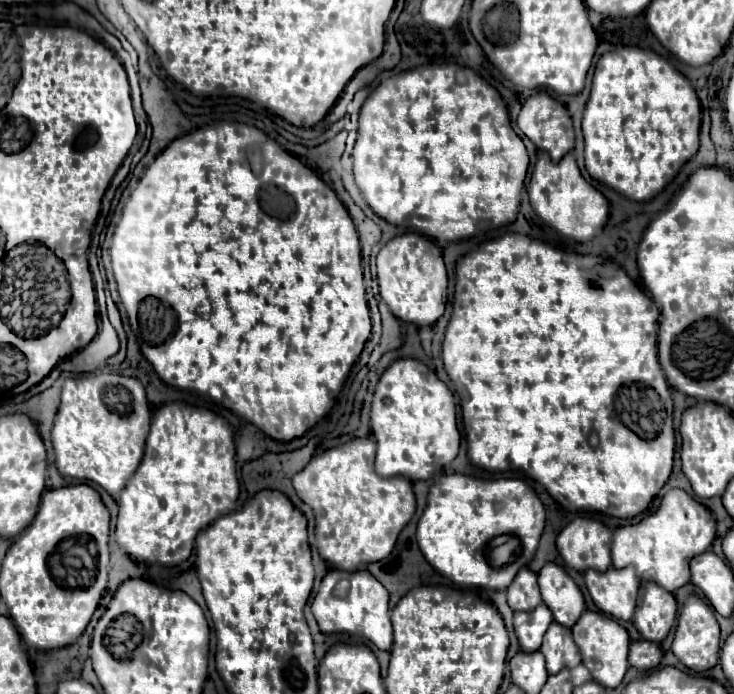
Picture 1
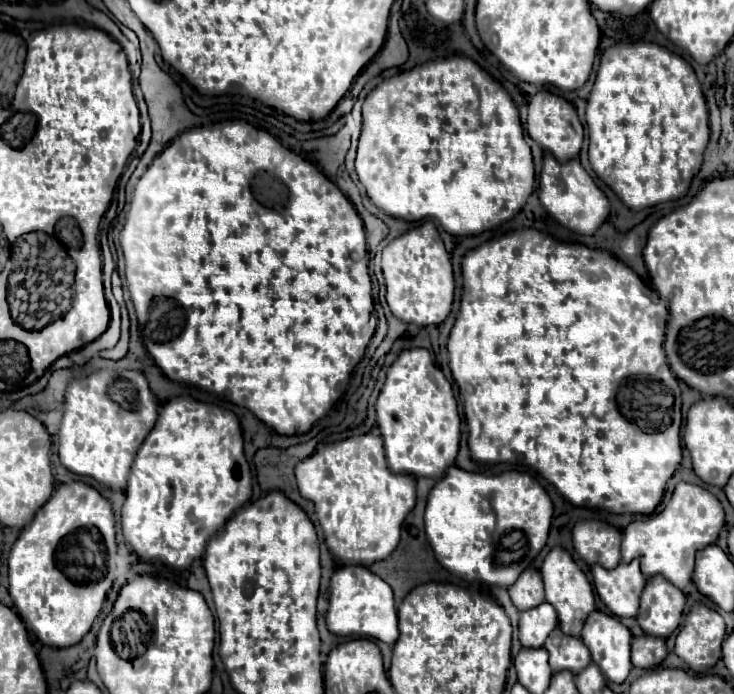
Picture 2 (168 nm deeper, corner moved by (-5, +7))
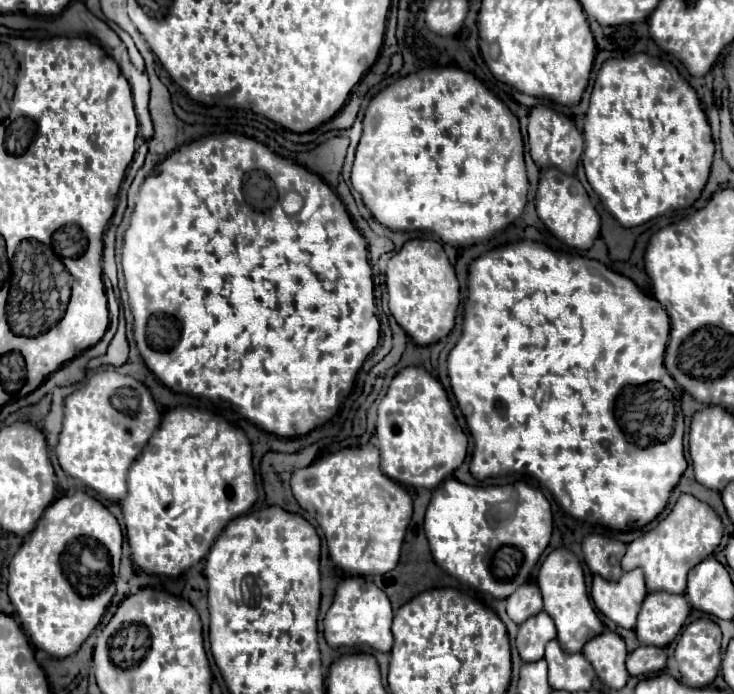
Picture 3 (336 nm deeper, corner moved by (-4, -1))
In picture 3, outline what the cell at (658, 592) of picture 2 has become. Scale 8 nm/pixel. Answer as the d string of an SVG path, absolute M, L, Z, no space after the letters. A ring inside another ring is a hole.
M666 591L648 593L634 631L642 645L666 647L682 629L688 613L690 605L684 595L672 595Z

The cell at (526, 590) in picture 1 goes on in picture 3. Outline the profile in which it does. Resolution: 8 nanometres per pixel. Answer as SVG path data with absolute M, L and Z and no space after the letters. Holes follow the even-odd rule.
M524 583L520 585L508 599L506 599L506 609L508 617L514 623L524 623L524 619L538 615L542 611L542 599L540 599L540 589L534 583Z

